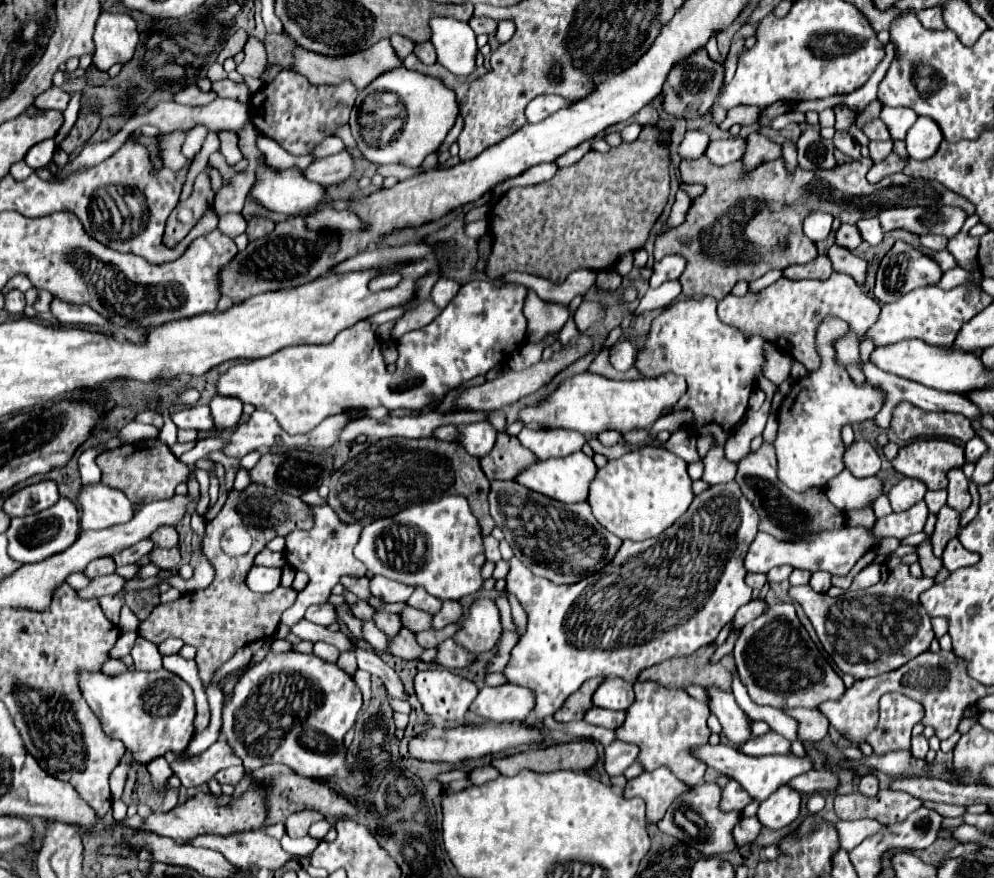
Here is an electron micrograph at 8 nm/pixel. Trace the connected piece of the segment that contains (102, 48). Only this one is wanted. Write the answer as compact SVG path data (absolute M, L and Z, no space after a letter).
M102 11L94 29L94 61L100 71L108 71L112 65L128 63L138 45L136 21L126 13Z

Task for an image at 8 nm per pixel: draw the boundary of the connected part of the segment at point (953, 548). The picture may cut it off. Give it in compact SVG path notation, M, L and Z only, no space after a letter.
M954 537L954 539L946 545L946 549L944 549L942 563L944 563L944 567L952 573L952 571L956 571L956 569L960 569L960 567L976 565L976 563L978 563L978 555L972 553L972 551L968 551L968 549L964 549L964 547L960 545L960 541Z

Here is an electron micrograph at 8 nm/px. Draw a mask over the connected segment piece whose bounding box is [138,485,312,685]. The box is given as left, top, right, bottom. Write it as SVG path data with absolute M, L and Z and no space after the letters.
M250 485L244 491L230 491L228 499L214 521L208 523L202 541L202 551L216 571L216 579L202 591L186 593L172 603L160 603L146 621L140 623L138 635L160 645L168 637L178 637L186 645L196 647L196 663L200 679L208 685L214 671L226 663L240 647L258 639L268 639L276 633L280 613L292 605L296 591L292 587L278 587L272 593L252 593L244 585L248 569L254 565L254 555L274 537L286 537L296 529L310 529L308 505L294 495Z

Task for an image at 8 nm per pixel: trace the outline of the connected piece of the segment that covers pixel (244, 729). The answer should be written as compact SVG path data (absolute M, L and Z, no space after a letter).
M268 653L262 663L248 669L236 683L232 697L222 709L222 733L242 759L246 769L258 769L270 763L282 763L294 773L312 779L346 779L350 765L346 763L344 735L354 727L362 707L362 693L354 679L336 663L328 663L314 653Z

